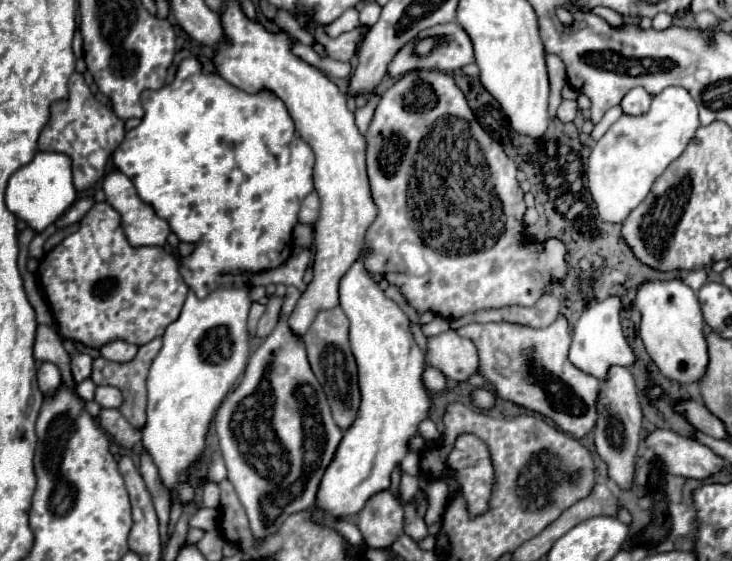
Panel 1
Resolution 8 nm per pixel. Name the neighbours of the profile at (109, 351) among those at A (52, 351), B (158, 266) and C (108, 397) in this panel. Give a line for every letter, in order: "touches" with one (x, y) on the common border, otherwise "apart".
A: apart
B: touches (120, 340)
C: apart

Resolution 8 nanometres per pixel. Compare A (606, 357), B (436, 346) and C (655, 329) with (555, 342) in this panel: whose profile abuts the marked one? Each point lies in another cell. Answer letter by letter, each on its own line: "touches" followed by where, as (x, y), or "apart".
A: touches (572, 362)
B: touches (474, 347)
C: apart

